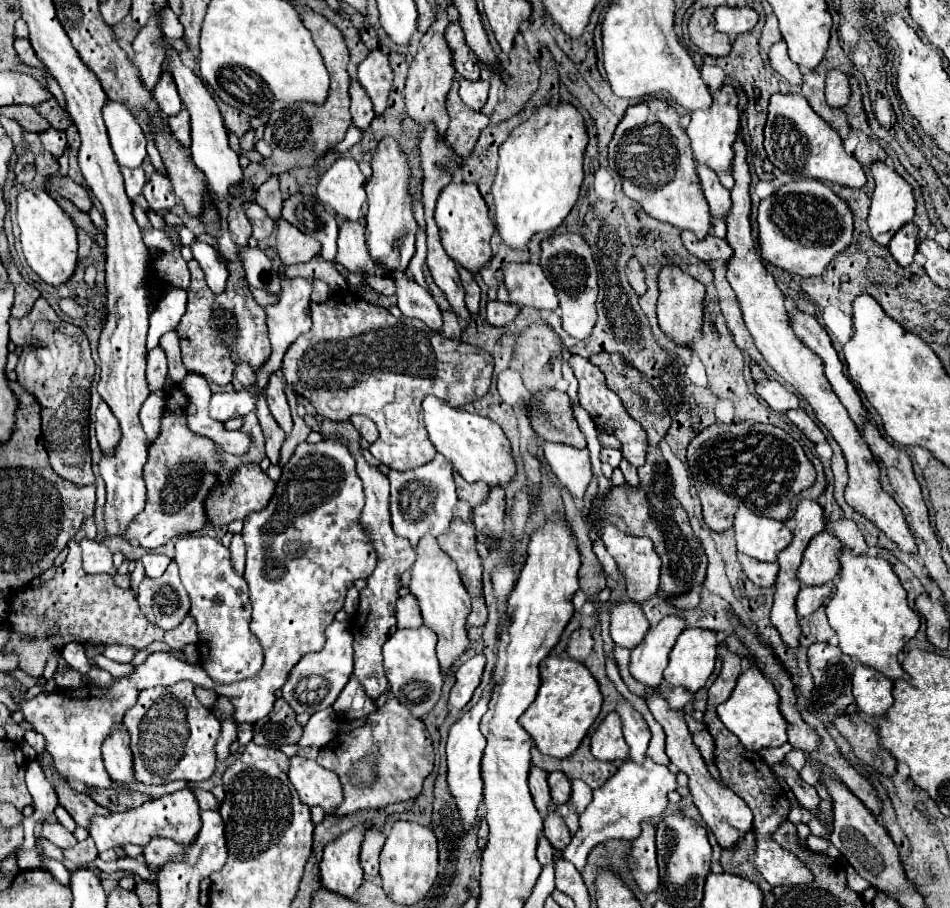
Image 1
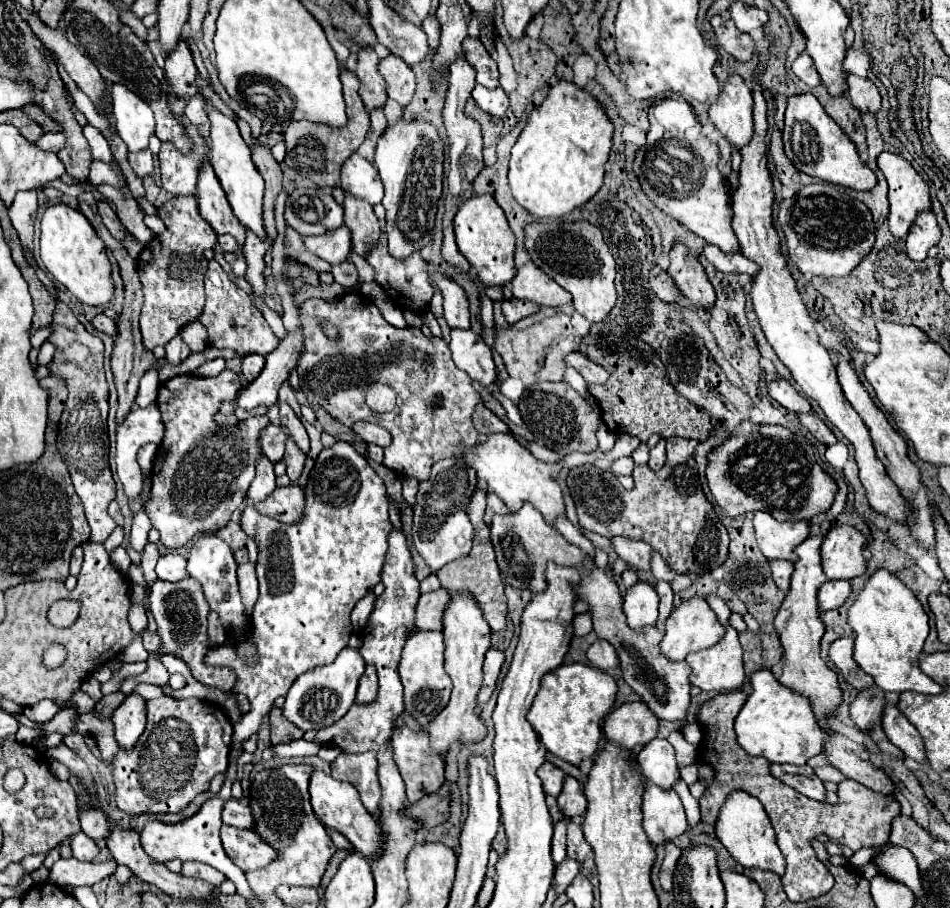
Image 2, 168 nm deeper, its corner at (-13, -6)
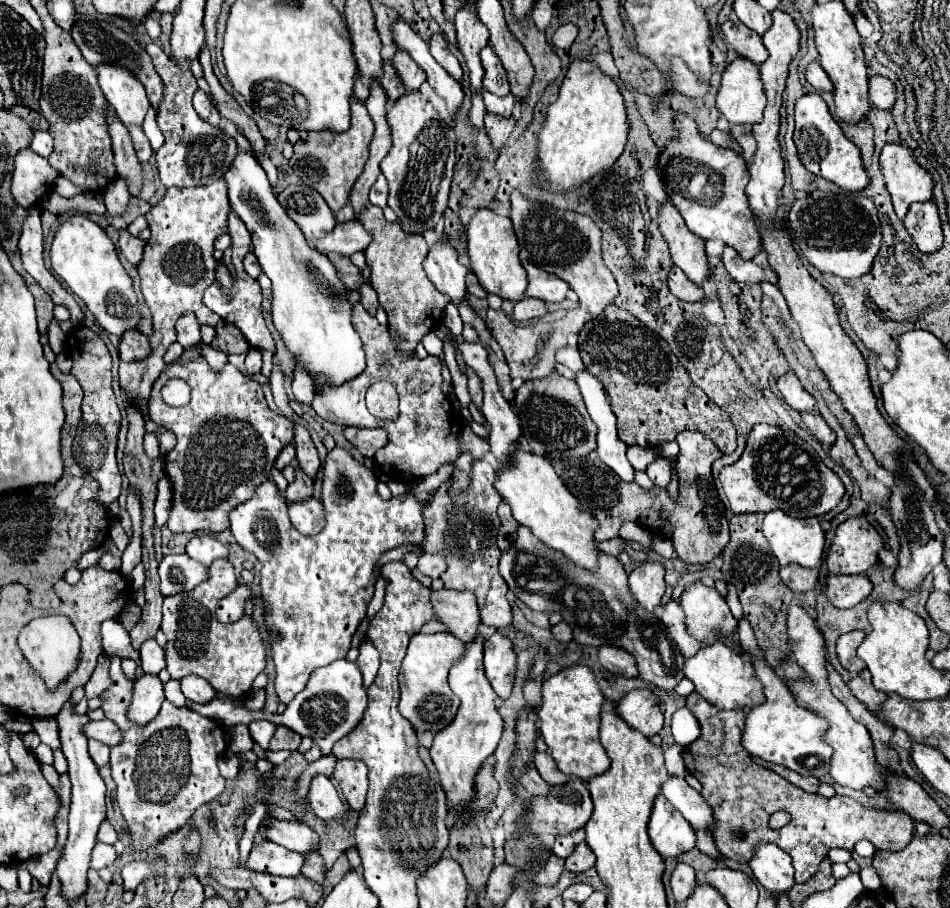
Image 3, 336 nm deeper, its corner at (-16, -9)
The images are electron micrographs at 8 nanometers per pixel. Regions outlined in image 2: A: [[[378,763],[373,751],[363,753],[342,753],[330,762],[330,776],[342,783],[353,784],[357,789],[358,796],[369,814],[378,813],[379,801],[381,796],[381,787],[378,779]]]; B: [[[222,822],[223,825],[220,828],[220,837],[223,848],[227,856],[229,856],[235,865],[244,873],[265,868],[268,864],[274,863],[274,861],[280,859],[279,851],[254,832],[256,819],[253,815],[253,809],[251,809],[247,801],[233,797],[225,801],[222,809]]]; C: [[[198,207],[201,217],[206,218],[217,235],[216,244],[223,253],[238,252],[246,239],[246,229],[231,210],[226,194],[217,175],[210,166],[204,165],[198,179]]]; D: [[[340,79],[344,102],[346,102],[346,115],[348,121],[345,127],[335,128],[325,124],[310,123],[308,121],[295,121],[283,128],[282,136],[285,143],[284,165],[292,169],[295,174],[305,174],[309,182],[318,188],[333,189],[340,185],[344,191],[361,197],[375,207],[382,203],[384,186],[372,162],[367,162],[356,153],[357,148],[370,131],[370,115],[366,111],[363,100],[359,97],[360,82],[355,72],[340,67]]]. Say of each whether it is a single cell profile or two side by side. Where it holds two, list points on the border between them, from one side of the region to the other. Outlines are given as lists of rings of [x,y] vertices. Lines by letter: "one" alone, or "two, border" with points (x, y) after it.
A: one
B: two, border (223, 823), (238, 827), (253, 831)
C: two, border (218, 235), (228, 233), (240, 246)
D: two, border (355, 153), (341, 166), (340, 184)

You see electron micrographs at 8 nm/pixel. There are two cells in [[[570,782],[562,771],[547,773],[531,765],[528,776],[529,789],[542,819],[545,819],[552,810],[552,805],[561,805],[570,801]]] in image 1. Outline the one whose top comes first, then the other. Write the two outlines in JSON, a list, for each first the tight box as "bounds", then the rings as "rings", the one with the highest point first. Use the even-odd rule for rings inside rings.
[{"bounds":[528,765,552,819],"rings":[[[531,765],[528,776],[529,789],[538,809],[538,813],[545,819],[546,815],[552,810],[552,797],[548,785],[548,775],[544,770]]]},{"bounds":[548,771,571,805],"rings":[[[555,771],[548,775],[548,785],[553,805],[561,805],[570,801],[571,781],[562,771]]]}]

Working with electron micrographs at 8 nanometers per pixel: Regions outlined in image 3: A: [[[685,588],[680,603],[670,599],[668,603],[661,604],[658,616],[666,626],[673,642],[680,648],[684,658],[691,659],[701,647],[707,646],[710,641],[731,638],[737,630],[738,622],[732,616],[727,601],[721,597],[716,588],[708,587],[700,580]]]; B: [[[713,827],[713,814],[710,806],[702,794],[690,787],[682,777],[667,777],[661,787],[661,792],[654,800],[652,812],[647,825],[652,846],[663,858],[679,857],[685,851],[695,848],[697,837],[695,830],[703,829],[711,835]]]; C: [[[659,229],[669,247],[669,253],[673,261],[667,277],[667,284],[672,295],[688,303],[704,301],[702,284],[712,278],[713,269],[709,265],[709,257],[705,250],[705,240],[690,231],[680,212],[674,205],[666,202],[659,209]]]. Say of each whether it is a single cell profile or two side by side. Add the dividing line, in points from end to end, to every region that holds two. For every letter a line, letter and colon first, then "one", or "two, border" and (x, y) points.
A: two, border (679, 603), (684, 614), (684, 624), (687, 632), (701, 646)
B: two, border (660, 793), (678, 811), (694, 830)
C: two, border (673, 266), (677, 266), (689, 280), (701, 288)

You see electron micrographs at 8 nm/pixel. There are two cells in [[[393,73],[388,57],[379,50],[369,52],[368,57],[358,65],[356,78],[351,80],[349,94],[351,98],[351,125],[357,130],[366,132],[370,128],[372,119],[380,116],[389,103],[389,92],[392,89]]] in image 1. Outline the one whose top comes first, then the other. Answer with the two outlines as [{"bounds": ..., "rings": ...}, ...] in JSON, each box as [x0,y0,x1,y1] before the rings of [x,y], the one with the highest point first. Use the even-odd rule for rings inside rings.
[{"bounds":[356,50,393,116],"rings":[[[379,50],[369,52],[368,57],[358,65],[356,81],[368,95],[375,116],[380,116],[389,103],[393,73],[388,57]]]},{"bounds":[349,79,375,132],"rings":[[[355,79],[351,80],[349,94],[351,98],[351,125],[354,125],[357,130],[366,132],[371,126],[372,119],[375,118],[373,106],[368,95],[365,94],[365,91],[360,87],[360,83]]]}]

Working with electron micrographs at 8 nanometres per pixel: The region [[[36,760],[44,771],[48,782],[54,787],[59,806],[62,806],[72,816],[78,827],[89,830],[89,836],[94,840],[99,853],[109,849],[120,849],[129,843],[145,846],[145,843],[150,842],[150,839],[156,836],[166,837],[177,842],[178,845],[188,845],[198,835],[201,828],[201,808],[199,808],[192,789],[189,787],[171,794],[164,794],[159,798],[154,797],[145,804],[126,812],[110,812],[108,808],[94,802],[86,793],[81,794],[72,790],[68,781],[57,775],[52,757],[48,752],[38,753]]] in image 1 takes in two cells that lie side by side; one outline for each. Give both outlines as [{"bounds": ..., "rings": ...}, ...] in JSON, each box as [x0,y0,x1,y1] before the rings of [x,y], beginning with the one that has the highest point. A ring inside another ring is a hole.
[{"bounds":[36,752,111,829],"rings":[[[48,752],[38,753],[36,760],[39,762],[42,771],[44,771],[48,782],[54,787],[59,806],[62,806],[72,816],[78,827],[89,829],[89,823],[91,823],[93,815],[108,815],[111,813],[108,808],[94,802],[86,793],[81,794],[76,790],[72,790],[68,785],[68,781],[57,775],[52,757]]]},{"bounds":[89,788,201,851],"rings":[[[184,788],[159,798],[148,800],[145,804],[126,812],[111,812],[108,815],[95,814],[89,823],[89,836],[92,837],[97,851],[120,849],[125,844],[145,846],[156,836],[166,837],[178,845],[188,845],[198,835],[201,828],[201,808],[192,789]]]}]

